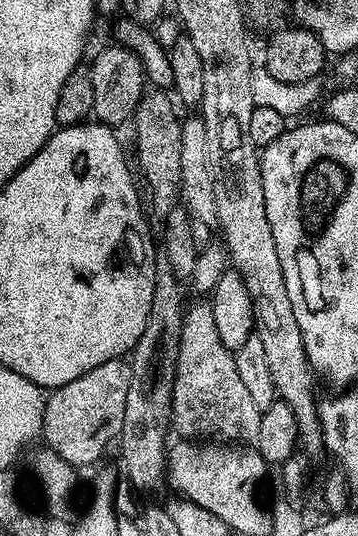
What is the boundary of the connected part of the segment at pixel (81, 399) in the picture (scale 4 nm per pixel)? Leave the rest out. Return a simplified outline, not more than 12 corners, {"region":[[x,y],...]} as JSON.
{"region":[[130,361],[46,395],[42,441],[93,465],[122,432]]}

